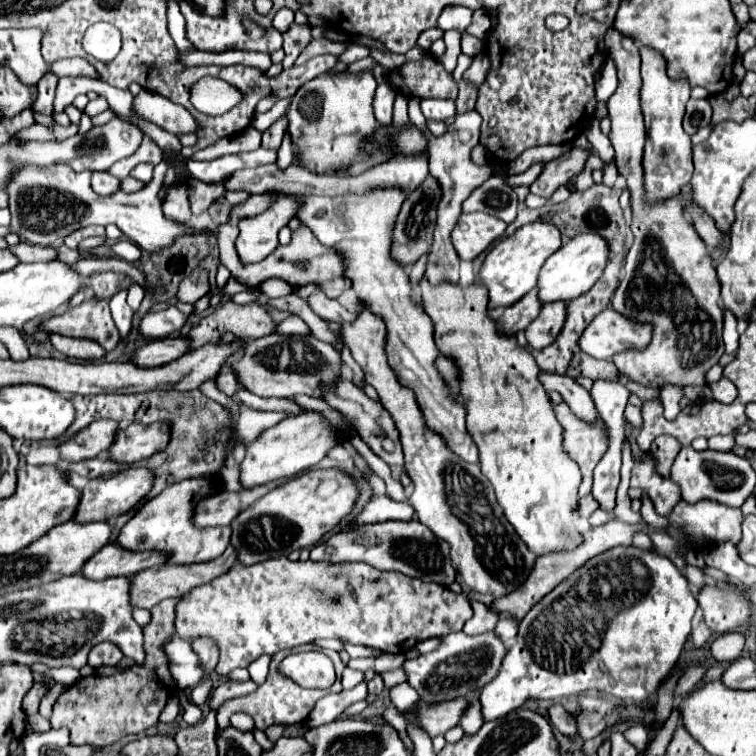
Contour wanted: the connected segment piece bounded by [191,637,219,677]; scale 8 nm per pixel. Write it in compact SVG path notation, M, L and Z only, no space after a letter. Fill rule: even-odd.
M201 637L201 639L191 641L191 647L197 653L197 657L201 659L201 669L205 669L205 677L209 677L217 665L217 657L219 657L215 643L209 641L207 637Z

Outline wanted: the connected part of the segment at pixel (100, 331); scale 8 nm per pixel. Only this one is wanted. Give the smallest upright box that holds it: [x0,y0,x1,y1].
[43,301,117,351]

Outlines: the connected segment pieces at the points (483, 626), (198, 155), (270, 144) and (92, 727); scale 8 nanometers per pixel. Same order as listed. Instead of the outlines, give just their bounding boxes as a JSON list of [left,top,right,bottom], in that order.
[[463,600,499,635],[190,127,261,160],[263,117,287,149],[51,599,177,747]]

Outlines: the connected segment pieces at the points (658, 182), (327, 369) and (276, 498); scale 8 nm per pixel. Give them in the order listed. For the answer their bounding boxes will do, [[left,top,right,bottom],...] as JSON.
[[641,47,693,203],[231,333,341,397],[231,467,359,565]]

